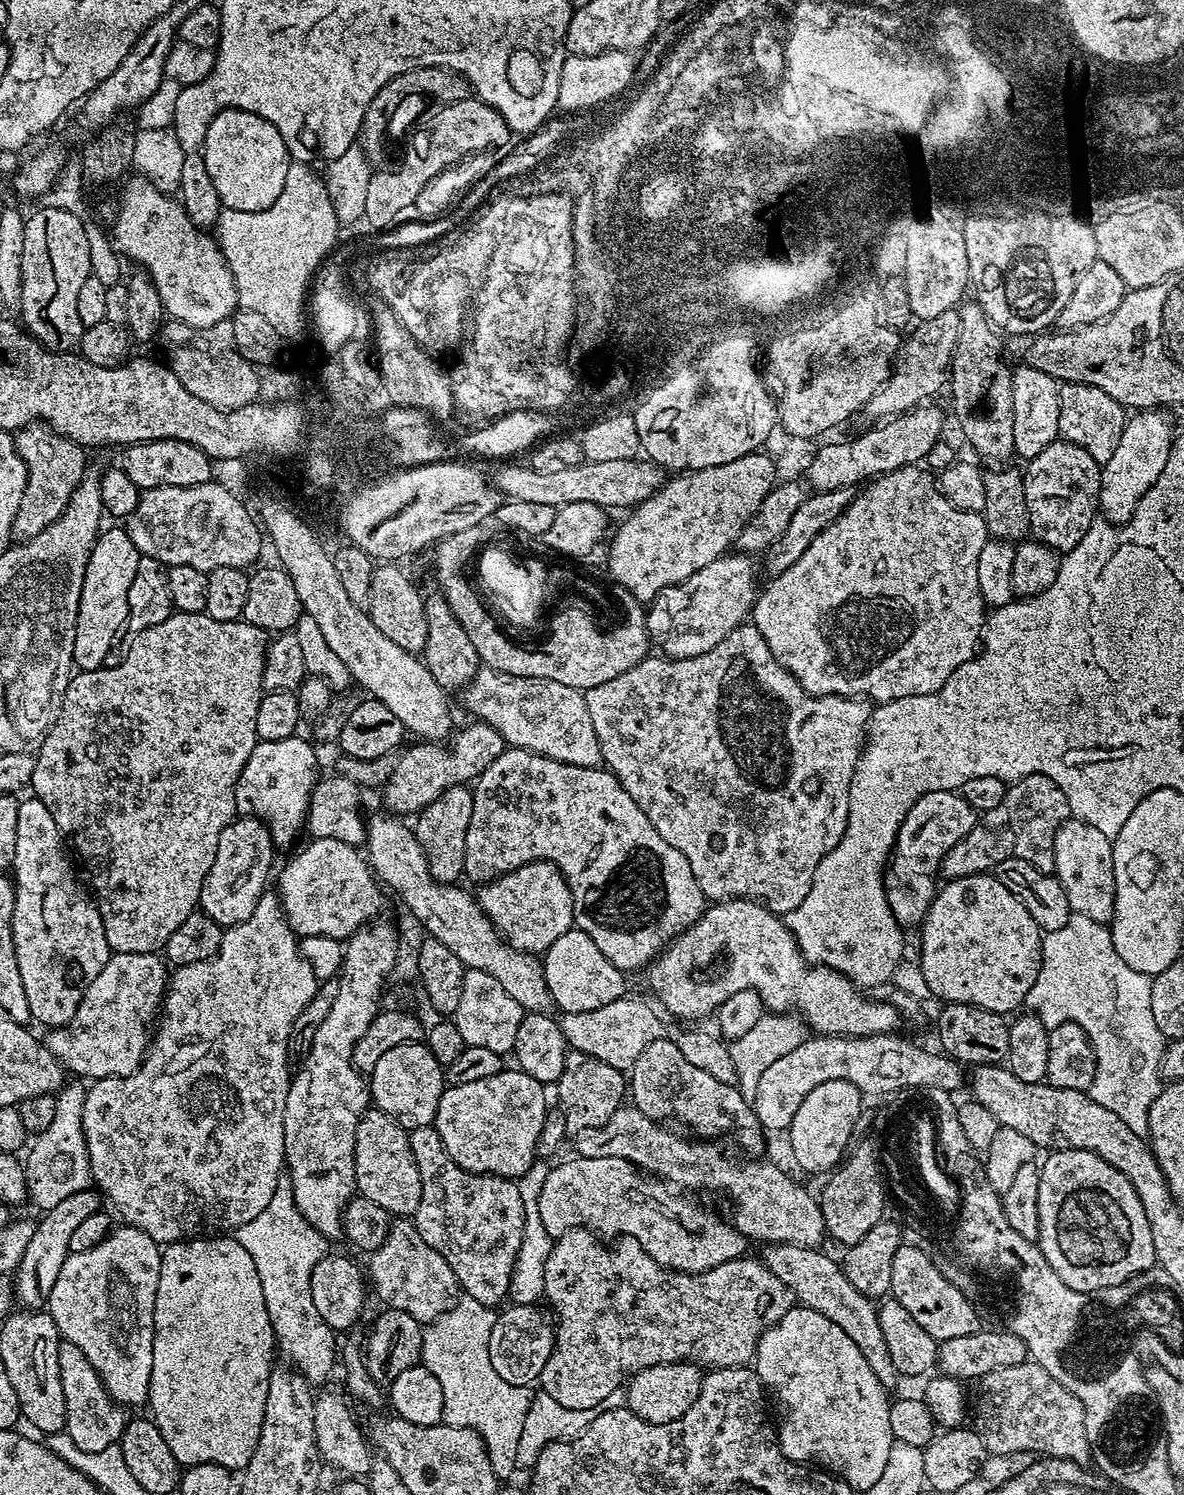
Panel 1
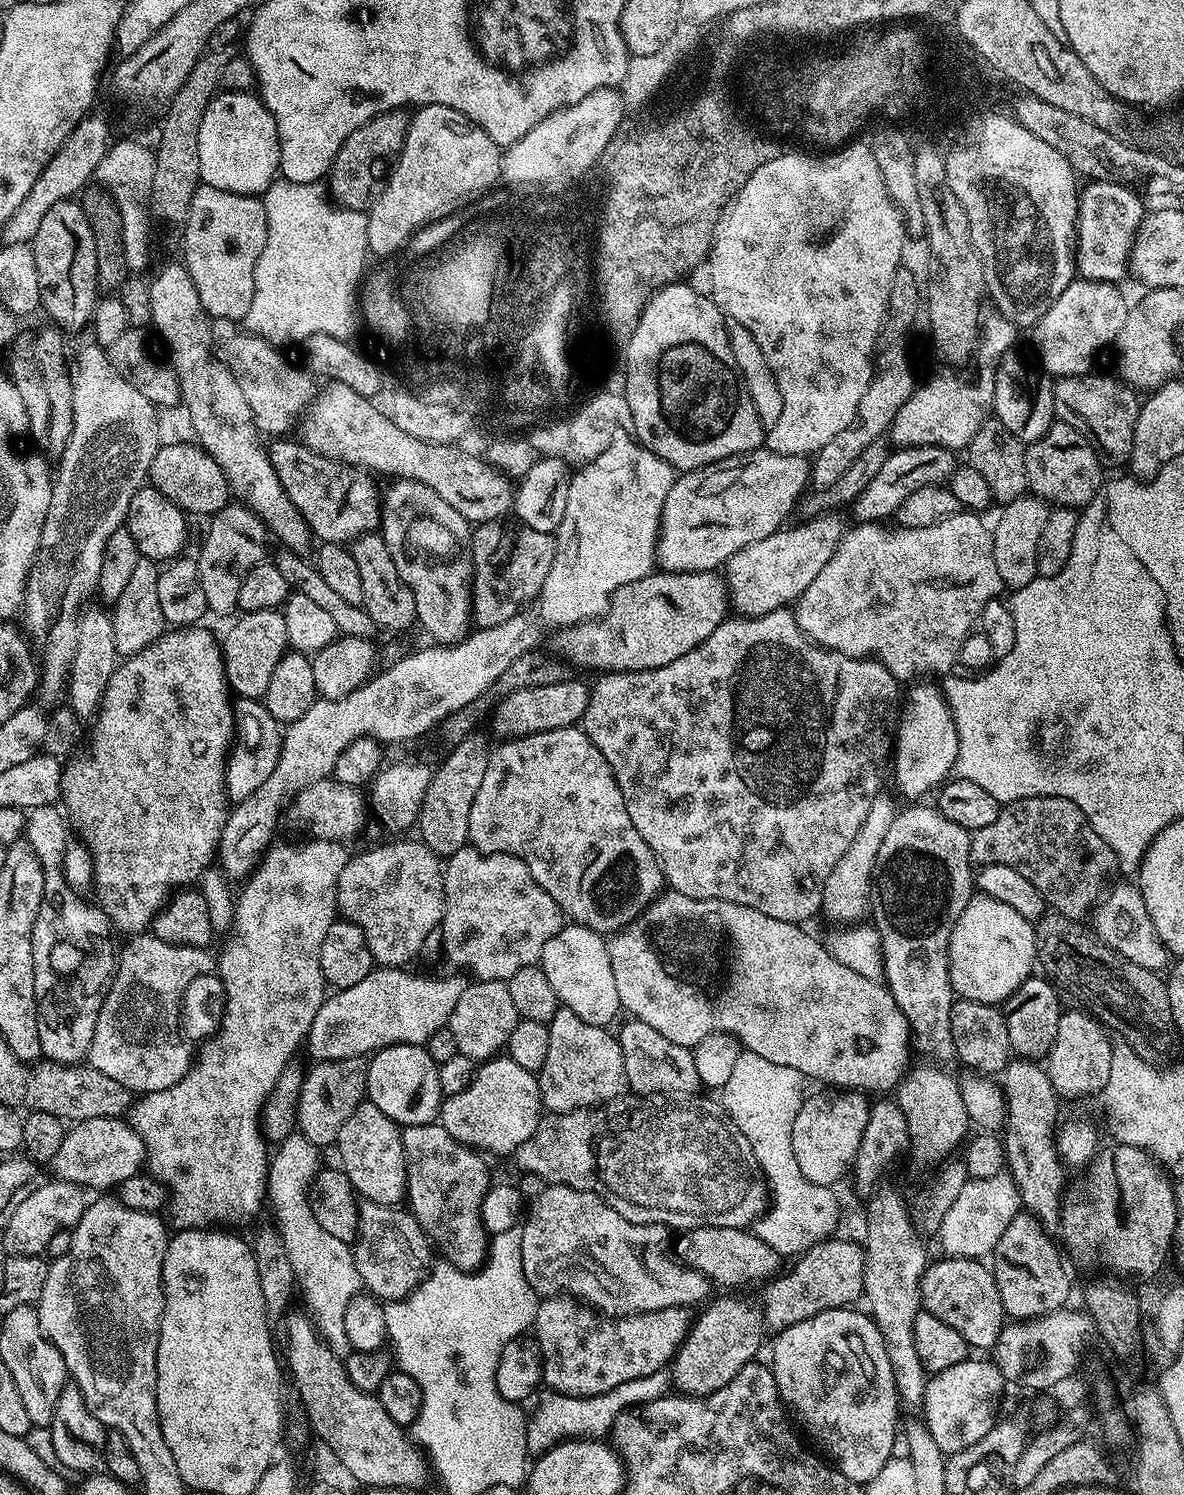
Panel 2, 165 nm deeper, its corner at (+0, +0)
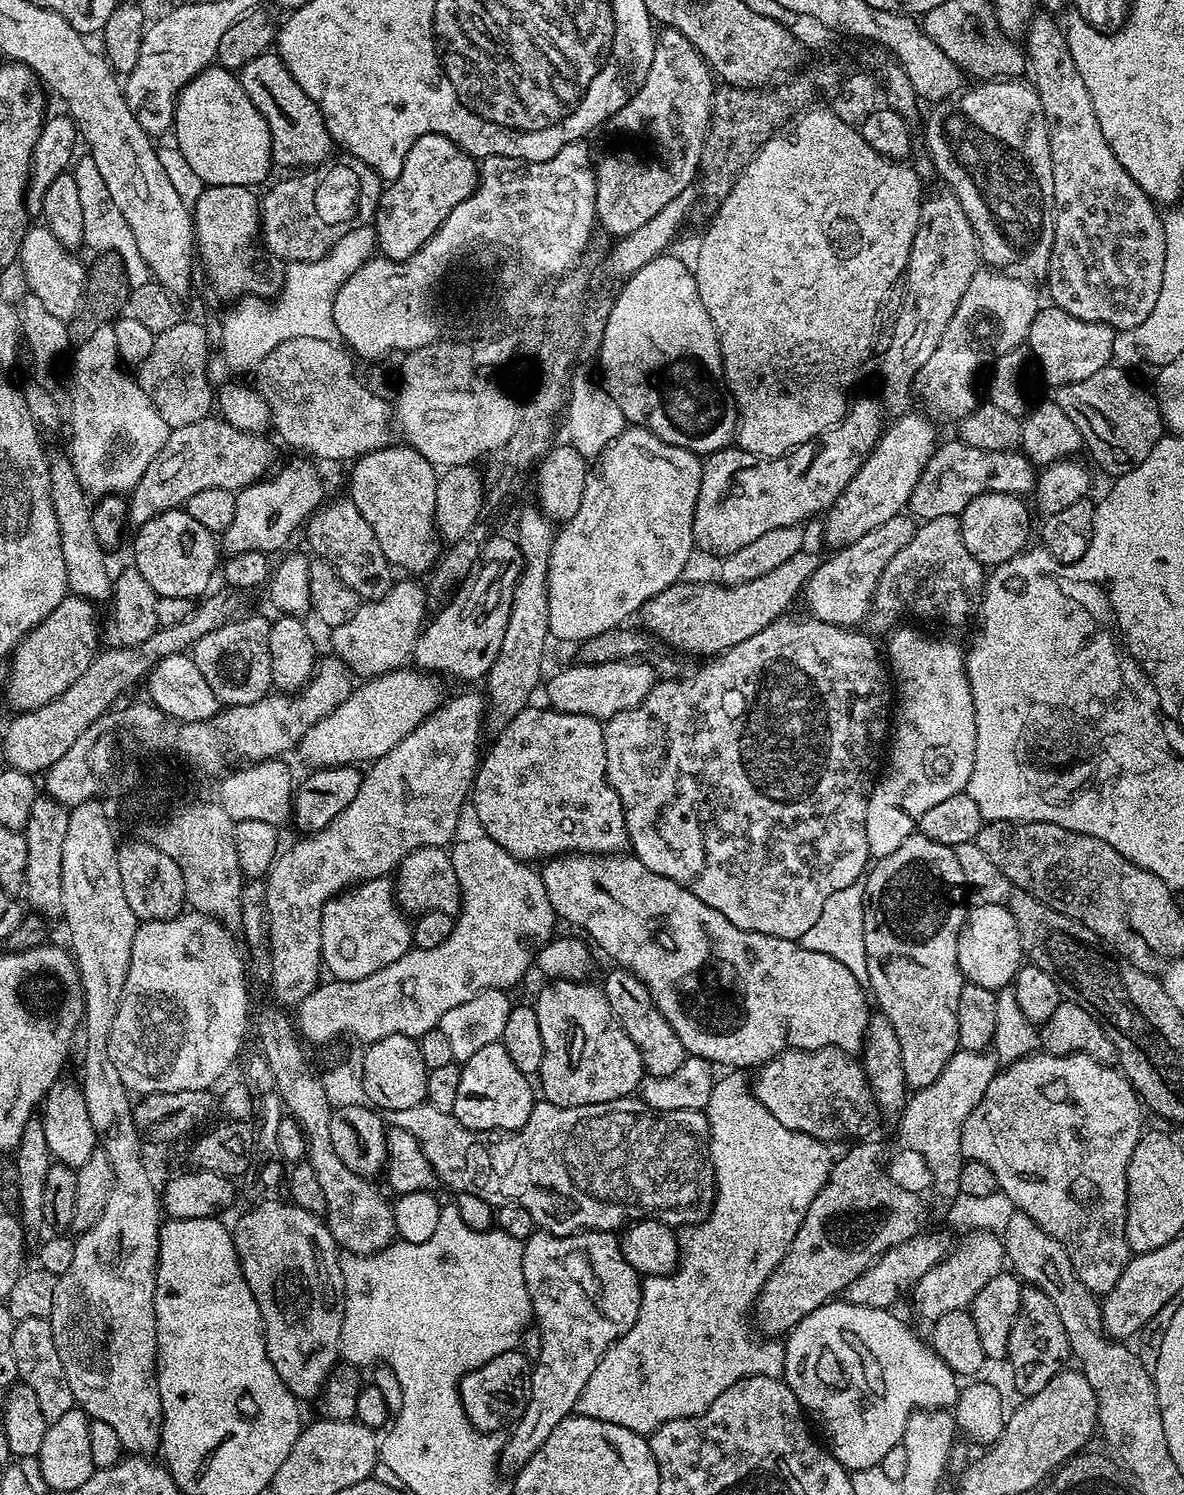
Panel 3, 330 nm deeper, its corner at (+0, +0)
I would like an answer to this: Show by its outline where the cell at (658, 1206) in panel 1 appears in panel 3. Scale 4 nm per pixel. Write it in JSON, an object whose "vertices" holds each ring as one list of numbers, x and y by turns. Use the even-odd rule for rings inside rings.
{"vertices":[[536,1230,532,1232,528,1239,523,1241,523,1245,522,1275,525,1278,526,1290,532,1303,534,1324,540,1334,540,1355,535,1357,534,1367,530,1372,528,1405,523,1414,520,1415,520,1419,515,1421,513,1428,516,1429,513,1430,512,1437,510,1435,507,1437,504,1443,504,1450,500,1455,499,1465,503,1468,503,1471,505,1468,509,1474,519,1472,521,1466,538,1450,538,1446,542,1446,542,1442,546,1442,546,1438,550,1438,550,1430,554,1430,554,1426,558,1426,558,1422,562,1422,568,1416,573,1415,578,1398,582,1394,582,1390,586,1390,586,1382,590,1382,590,1374,594,1374,594,1366,598,1366,598,1362,604,1356,604,1351,614,1341,624,1336,630,1330,630,1326,634,1326,634,1322,638,1318,638,1310,640,1309,640,1286,642,1283,642,1276,623,1257,619,1239,608,1230,585,1230,582,1232,573,1232,568,1236,551,1236,548,1232]]}

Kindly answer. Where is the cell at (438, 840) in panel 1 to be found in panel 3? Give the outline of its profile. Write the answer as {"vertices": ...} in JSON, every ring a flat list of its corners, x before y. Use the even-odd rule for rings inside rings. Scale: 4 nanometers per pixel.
{"vertices":[[531,506,520,516,520,521,516,524,516,537,514,537,514,543,517,548,520,549,520,557,524,560,524,568,520,571,520,577,516,583,516,589,514,590,514,598,512,599,512,609,510,610,510,622,506,626,506,638,502,638,502,650,498,650,498,658,494,658,494,666,490,666,488,675,486,677,486,683,488,683,488,692,486,691,486,724,490,729,493,728,493,733,499,734,504,731,504,727,515,718,521,710,529,707,530,701,528,700,532,696,532,691,536,687,538,689,542,684,542,677,540,678,540,671,544,668,544,651,548,648,548,640,550,641,550,633,548,630,548,563,550,562,550,550,552,549,552,543,556,541,556,532,554,531,553,521,549,520,539,507]]}

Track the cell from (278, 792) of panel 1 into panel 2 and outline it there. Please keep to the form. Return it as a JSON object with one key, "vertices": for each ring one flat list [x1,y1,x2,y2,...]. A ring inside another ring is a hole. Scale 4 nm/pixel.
{"vertices":[[237,699,232,705,232,718,234,739,228,754,228,765,224,768,224,785,229,801,239,802,250,798,250,794,254,794,254,790,258,790,258,786,274,774,274,766,280,757,282,726,260,700]]}

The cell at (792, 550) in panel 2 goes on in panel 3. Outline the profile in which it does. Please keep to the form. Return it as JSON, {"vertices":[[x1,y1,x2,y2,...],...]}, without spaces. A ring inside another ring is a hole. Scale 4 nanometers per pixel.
{"vertices":[[909,410,903,416,895,417,881,435,876,451,865,458,858,474,850,478,846,490,838,494,831,508,827,509,823,520,824,540,829,549,845,548,847,544,858,542,862,534,870,534,870,530,882,526,882,522,890,522,890,518,907,509,908,499,922,470,938,447,937,425,923,411,916,411]]}

